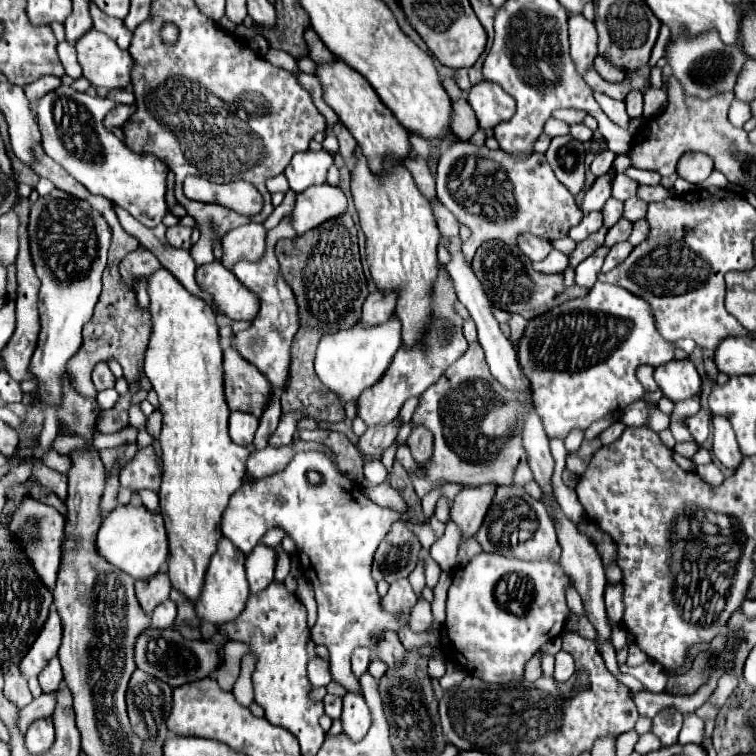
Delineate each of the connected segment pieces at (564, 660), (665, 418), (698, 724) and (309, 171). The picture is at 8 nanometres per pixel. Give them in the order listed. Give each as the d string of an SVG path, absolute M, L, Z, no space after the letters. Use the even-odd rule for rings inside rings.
M559 651L555 655L555 681L567 681L575 673L575 663L573 657L565 651Z
M655 407L655 411L651 411L651 415L649 415L649 423L647 423L645 427L651 427L653 431L659 433L659 431L663 431L663 429L669 427L669 415L661 413L661 411Z
M687 713L683 715L683 729L679 733L679 743L695 743L701 745L703 741L703 719L697 717L695 713Z
M325 149L321 151L301 151L293 155L285 169L289 185L293 191L301 193L311 185L321 185L327 179L327 171L333 165L333 155Z

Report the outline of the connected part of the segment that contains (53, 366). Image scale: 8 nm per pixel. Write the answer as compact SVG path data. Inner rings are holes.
M53 189L49 195L39 197L31 205L29 245L37 277L41 279L41 333L31 361L31 371L37 381L43 381L37 389L39 397L51 407L57 407L61 401L61 375L67 361L81 347L81 329L91 319L93 307L101 295L101 273L107 265L109 243L109 225L103 215L93 211L83 199L67 195L61 189Z

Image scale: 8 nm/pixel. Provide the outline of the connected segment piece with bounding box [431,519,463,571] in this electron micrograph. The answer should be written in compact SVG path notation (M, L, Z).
M451 519L447 521L447 529L445 535L441 539L437 539L431 547L431 557L439 563L439 567L443 571L451 571L455 567L455 557L459 551L459 545L463 543L461 539L461 531L457 527L457 523L453 523Z

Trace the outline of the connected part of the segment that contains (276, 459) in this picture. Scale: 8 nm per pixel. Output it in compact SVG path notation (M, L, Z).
M293 439L289 445L283 445L283 447L271 447L269 445L265 449L253 451L249 461L247 461L247 473L251 477L265 477L265 475L279 473L289 463L289 459L293 459L293 455L297 455L301 451L321 451L321 453L329 455L331 461L335 461L333 453L325 445L305 443L301 439Z

